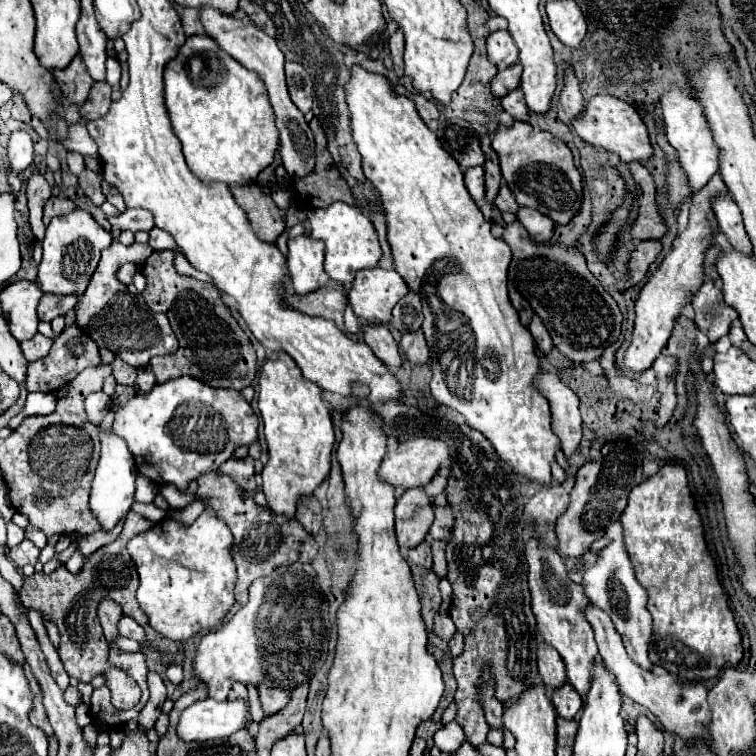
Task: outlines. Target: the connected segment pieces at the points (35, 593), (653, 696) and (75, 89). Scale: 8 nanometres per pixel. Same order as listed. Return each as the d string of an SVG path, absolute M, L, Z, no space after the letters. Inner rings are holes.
M134 512L128 514L126 524L118 540L102 546L94 554L90 554L78 574L68 572L64 566L54 570L52 574L36 572L32 578L24 576L24 584L20 588L20 598L24 606L40 612L48 622L52 622L60 632L60 648L58 654L68 676L78 678L80 682L90 682L96 674L106 674L110 670L108 664L108 642L102 634L102 626L98 620L98 604L102 600L128 600L136 608L136 588L138 574L136 566L126 550L126 542L136 534L142 534L154 526L152 520L138 516Z
M588 606L586 608L586 618L588 618L588 622L594 628L600 658L602 658L604 666L608 668L608 672L616 678L620 694L636 700L642 706L646 706L652 714L658 716L658 720L670 732L680 734L684 740L690 740L692 736L696 736L696 738L702 738L706 742L708 734L704 730L704 724L710 720L708 702L706 702L706 692L708 692L706 686L702 682L700 684L692 684L692 686L680 686L678 682L672 682L670 674L654 676L652 672L640 668L638 664L634 664L632 658L628 658L628 654L624 650L624 644L620 640L620 634L616 634L616 630L614 630L614 626L610 622L610 616L604 610Z
M74 56L74 60L72 60L66 68L62 68L62 70L52 70L52 74L54 74L54 78L56 78L60 90L62 90L64 96L66 96L64 106L68 106L68 104L78 104L78 106L82 106L94 80L92 80L92 76L88 74L86 66L82 64L80 56Z

